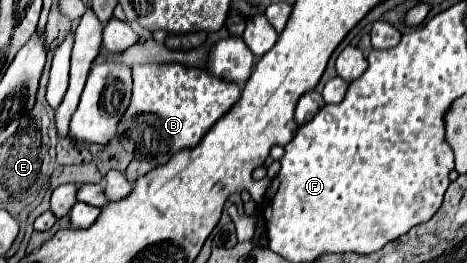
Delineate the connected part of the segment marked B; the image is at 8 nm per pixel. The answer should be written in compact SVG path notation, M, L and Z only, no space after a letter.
M138 64L132 66L132 78L134 78L134 90L130 106L126 108L122 120L118 122L118 134L120 144L126 152L132 152L134 158L150 160L154 166L164 164L184 148L194 148L202 136L210 130L210 126L224 116L232 104L240 98L240 86L234 82L224 82L220 78L210 76L202 68L188 68L184 64Z

